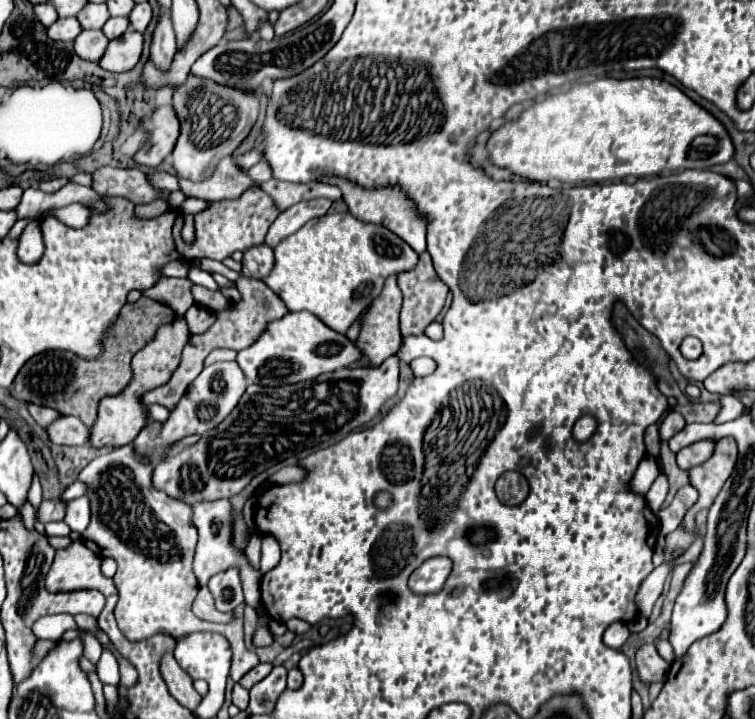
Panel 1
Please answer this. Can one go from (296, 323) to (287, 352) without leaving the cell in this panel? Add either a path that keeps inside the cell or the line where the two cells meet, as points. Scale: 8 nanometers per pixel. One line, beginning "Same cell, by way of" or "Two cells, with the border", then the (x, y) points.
Same cell, by way of (297, 354)

